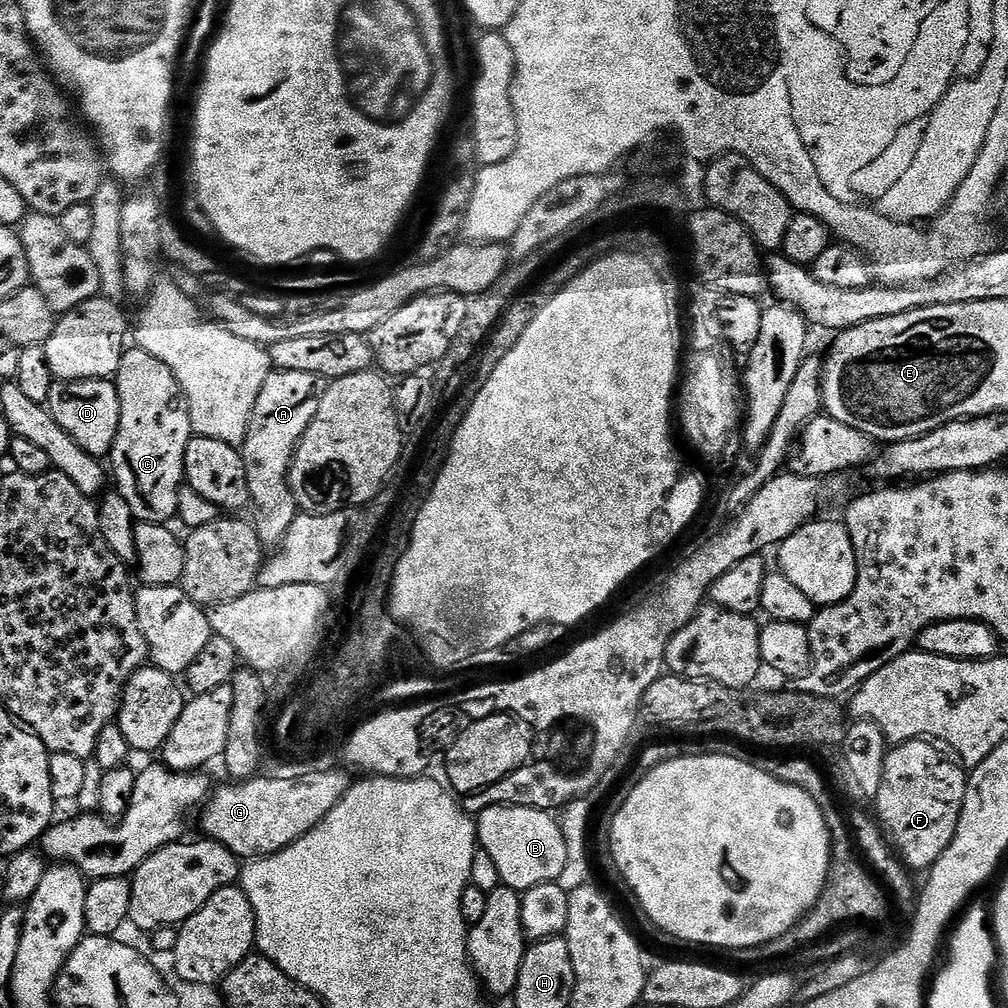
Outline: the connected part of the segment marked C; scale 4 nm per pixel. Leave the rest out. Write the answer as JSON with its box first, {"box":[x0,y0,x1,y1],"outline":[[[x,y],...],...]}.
{"box":[110,346,194,525],"outline":[[[135,346],[125,351],[120,368],[116,371],[114,383],[122,406],[122,418],[118,422],[118,438],[114,438],[114,446],[110,453],[110,461],[112,460],[110,472],[114,477],[115,491],[120,492],[122,498],[126,498],[126,502],[130,502],[130,510],[137,522],[167,525],[172,522],[168,520],[177,519],[178,498],[180,489],[185,483],[186,446],[194,435],[188,413],[188,399],[178,386],[178,378],[174,378],[170,366],[166,366],[166,362],[158,362],[154,354],[146,354],[146,350]]]}

